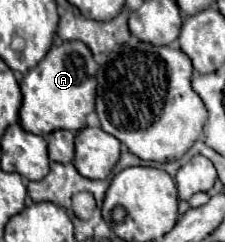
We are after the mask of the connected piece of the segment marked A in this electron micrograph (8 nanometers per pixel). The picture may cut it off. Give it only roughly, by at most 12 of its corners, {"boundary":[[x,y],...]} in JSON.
{"boundary":[[65,41],[25,73],[21,127],[79,131],[95,111],[89,47]]}

